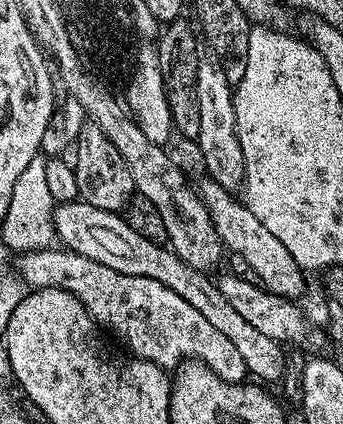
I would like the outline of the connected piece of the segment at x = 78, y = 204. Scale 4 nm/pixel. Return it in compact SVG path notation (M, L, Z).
M81 199L67 200L55 207L54 226L57 239L65 249L80 254L92 262L100 262L100 266L108 266L108 270L152 278L180 294L180 298L184 298L192 306L196 306L196 310L200 310L200 314L204 314L204 318L208 318L208 322L212 322L212 326L216 326L220 334L226 335L232 346L236 346L236 350L243 355L244 366L251 377L259 376L254 377L259 381L278 380L285 374L286 356L282 353L284 348L279 341L268 338L263 332L251 326L229 304L228 298L220 294L217 283L207 273L188 266L188 262L184 262L169 247L148 242L144 234L136 234L136 230L128 226L125 215L100 210Z

